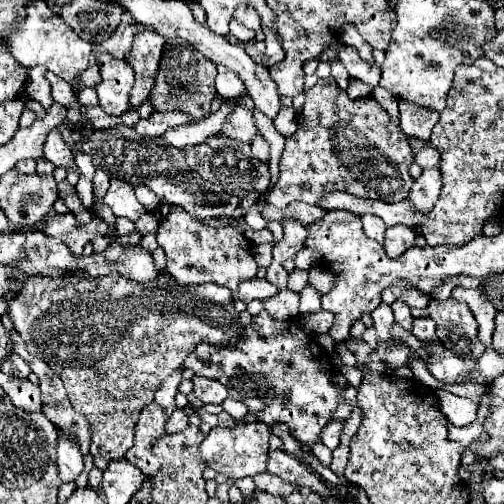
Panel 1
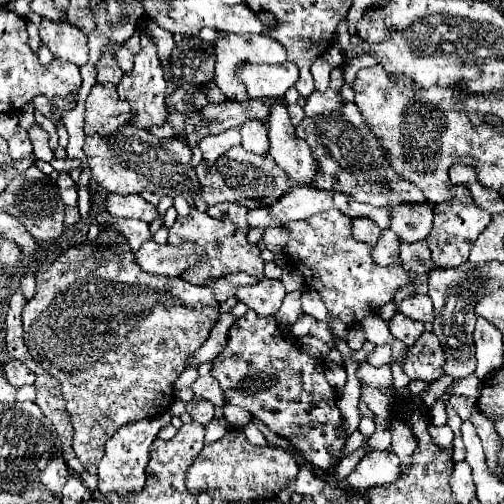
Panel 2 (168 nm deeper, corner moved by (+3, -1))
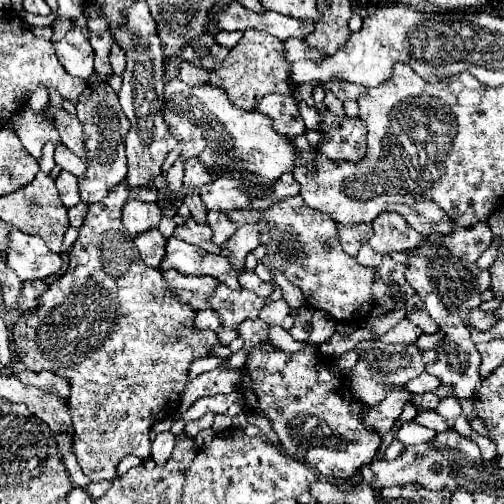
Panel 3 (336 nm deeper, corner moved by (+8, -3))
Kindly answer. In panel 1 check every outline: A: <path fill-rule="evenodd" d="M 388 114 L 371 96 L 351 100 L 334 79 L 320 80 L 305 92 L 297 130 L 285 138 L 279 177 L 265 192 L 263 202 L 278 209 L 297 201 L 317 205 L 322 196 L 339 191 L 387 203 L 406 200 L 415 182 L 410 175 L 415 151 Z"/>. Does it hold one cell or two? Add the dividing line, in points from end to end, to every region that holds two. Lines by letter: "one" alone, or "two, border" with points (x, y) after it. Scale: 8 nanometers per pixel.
A: one

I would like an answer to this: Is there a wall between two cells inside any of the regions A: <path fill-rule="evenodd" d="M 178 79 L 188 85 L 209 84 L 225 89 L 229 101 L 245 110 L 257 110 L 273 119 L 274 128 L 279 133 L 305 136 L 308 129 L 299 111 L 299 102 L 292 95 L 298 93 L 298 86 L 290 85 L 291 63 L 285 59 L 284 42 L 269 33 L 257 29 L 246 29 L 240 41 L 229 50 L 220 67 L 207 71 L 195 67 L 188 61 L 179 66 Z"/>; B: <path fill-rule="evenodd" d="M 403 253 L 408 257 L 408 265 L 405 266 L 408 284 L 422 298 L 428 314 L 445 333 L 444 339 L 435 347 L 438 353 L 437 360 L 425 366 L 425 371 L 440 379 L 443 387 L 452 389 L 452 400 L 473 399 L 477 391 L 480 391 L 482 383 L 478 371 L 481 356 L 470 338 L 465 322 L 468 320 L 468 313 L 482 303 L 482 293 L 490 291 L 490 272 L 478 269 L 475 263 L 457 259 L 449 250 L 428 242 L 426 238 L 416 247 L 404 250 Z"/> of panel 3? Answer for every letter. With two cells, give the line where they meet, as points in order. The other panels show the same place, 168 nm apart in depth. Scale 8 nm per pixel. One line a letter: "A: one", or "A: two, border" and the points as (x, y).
A: two, border (291, 96), (277, 92), (269, 93), (258, 102), (257, 109)
B: one

